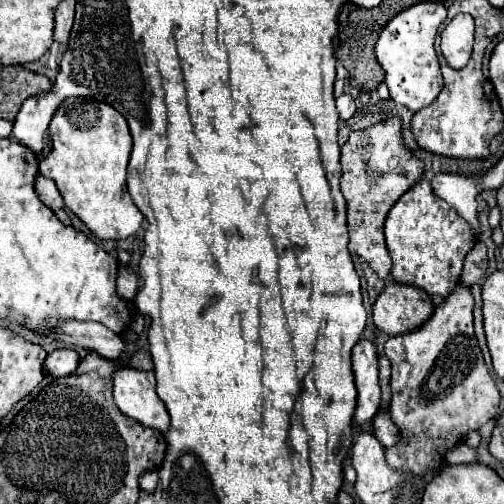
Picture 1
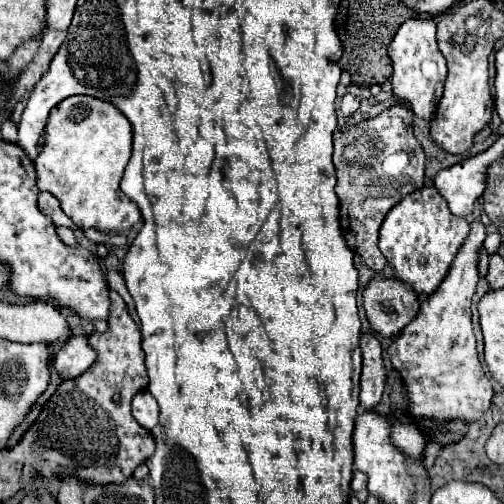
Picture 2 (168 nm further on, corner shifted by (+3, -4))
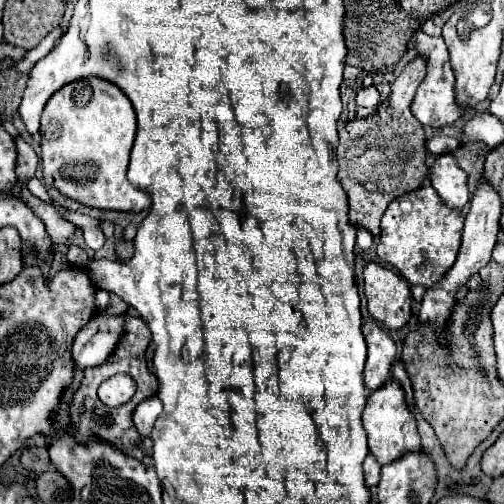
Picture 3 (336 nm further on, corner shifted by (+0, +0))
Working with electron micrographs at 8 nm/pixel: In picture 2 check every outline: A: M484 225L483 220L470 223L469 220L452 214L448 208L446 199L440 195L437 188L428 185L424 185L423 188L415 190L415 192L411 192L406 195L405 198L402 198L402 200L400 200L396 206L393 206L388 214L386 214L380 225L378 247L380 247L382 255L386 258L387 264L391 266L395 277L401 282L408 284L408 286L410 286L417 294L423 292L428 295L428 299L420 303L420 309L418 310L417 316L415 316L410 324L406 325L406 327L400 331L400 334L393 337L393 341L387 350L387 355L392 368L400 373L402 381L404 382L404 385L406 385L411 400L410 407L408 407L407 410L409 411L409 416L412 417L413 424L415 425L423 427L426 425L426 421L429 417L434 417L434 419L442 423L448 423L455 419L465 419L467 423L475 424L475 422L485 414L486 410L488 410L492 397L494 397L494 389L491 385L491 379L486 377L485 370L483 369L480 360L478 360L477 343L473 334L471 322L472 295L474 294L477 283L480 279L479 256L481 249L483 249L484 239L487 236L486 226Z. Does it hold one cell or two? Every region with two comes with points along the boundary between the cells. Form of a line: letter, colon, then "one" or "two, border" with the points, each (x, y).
A: two, border (470, 223), (468, 233), (455, 253), (444, 278), (437, 288), (428, 295)

